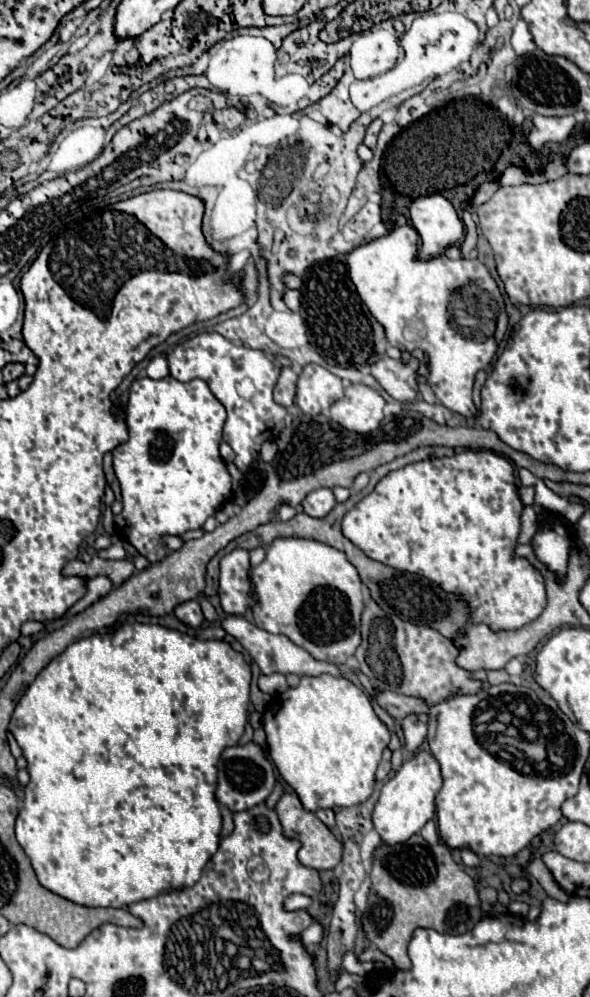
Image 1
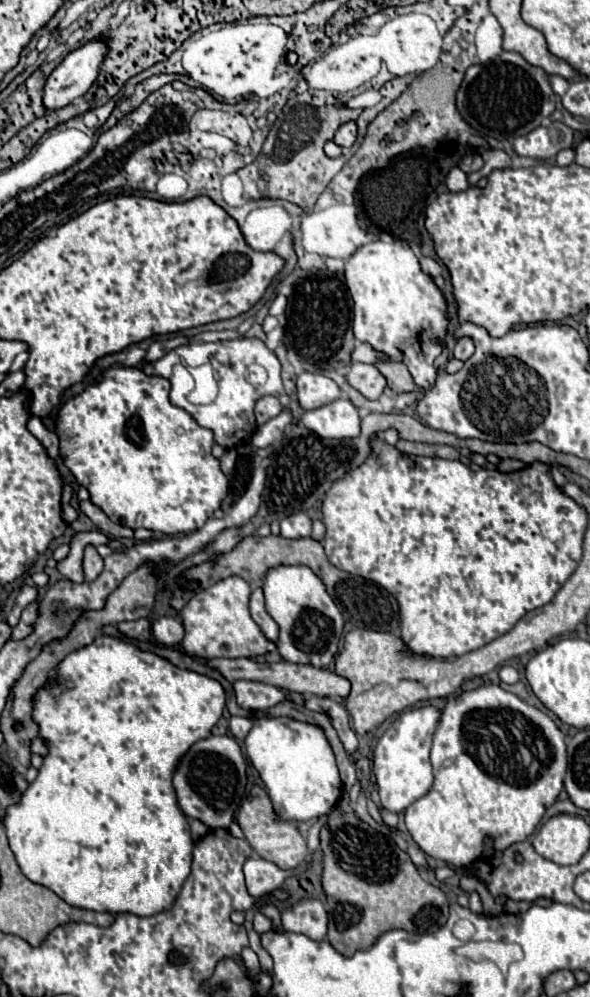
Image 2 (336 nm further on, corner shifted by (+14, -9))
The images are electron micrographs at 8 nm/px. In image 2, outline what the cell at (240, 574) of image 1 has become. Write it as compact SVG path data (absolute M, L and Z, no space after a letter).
M226 577L212 587L196 593L188 605L180 611L186 635L182 639L182 649L188 655L200 655L204 659L212 657L250 657L262 655L266 651L274 651L276 645L270 643L258 625L252 621L248 611L250 585L242 577Z

